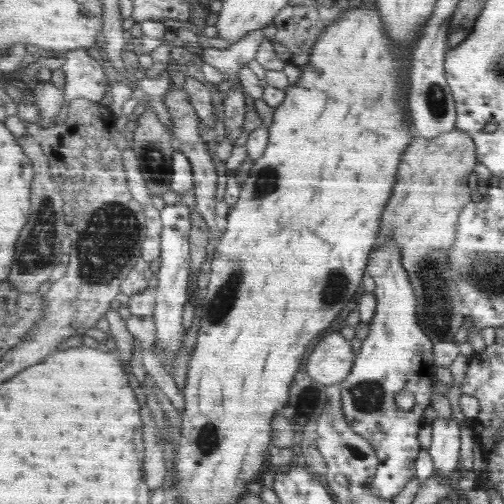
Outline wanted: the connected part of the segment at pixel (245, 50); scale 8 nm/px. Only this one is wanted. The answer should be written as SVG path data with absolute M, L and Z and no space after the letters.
M262 29L252 31L244 36L242 41L235 42L227 50L218 48L206 48L203 50L205 62L216 67L224 74L228 74L228 80L232 83L240 81L240 69L243 64L248 64L256 56L260 44L266 40Z

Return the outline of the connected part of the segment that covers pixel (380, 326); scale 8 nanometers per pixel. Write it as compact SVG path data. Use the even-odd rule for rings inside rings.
M387 240L371 252L367 274L376 287L377 306L369 322L369 333L362 341L356 355L352 373L341 384L342 413L356 434L366 439L379 460L376 474L370 480L370 489L382 499L392 500L414 478L414 460L420 452L416 438L424 410L430 404L433 379L438 368L434 365L432 346L434 341L419 324L419 300L410 274L403 268L402 251L394 240ZM401 390L409 390L415 396L415 404L407 412L396 406L395 396Z

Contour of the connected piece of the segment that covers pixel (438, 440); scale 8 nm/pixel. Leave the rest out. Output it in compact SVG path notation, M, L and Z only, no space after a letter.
M453 415L450 418L437 417L432 422L432 441L428 448L428 454L432 457L435 472L438 472L440 476L452 475L452 472L456 470L456 466L461 462L460 451L460 429Z

